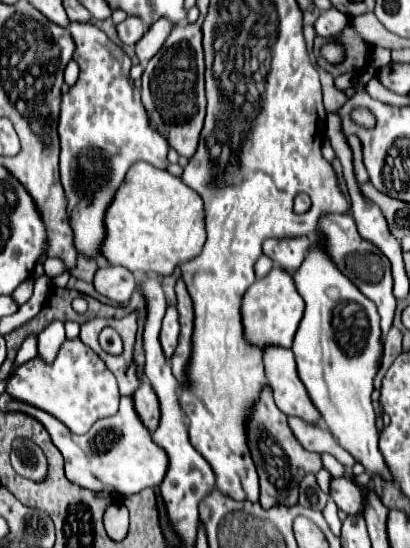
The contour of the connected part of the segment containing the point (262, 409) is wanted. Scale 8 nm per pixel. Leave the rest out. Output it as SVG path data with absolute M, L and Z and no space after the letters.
M270 387L262 389L260 399L254 403L250 417L246 421L246 429L248 429L248 449L260 477L260 505L262 507L272 507L276 503L294 505L298 501L298 483L302 475L306 475L308 471L318 473L322 469L320 455L308 453L292 435L288 417L274 405Z

